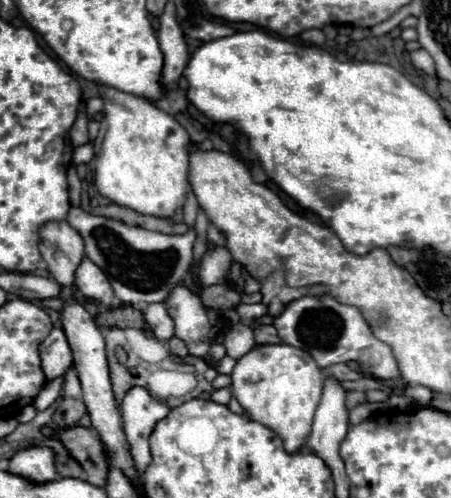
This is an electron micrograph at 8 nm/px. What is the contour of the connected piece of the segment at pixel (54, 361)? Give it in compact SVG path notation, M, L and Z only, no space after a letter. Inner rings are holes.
M54 326L48 338L40 344L40 358L46 380L62 376L72 366L72 350L60 326Z

